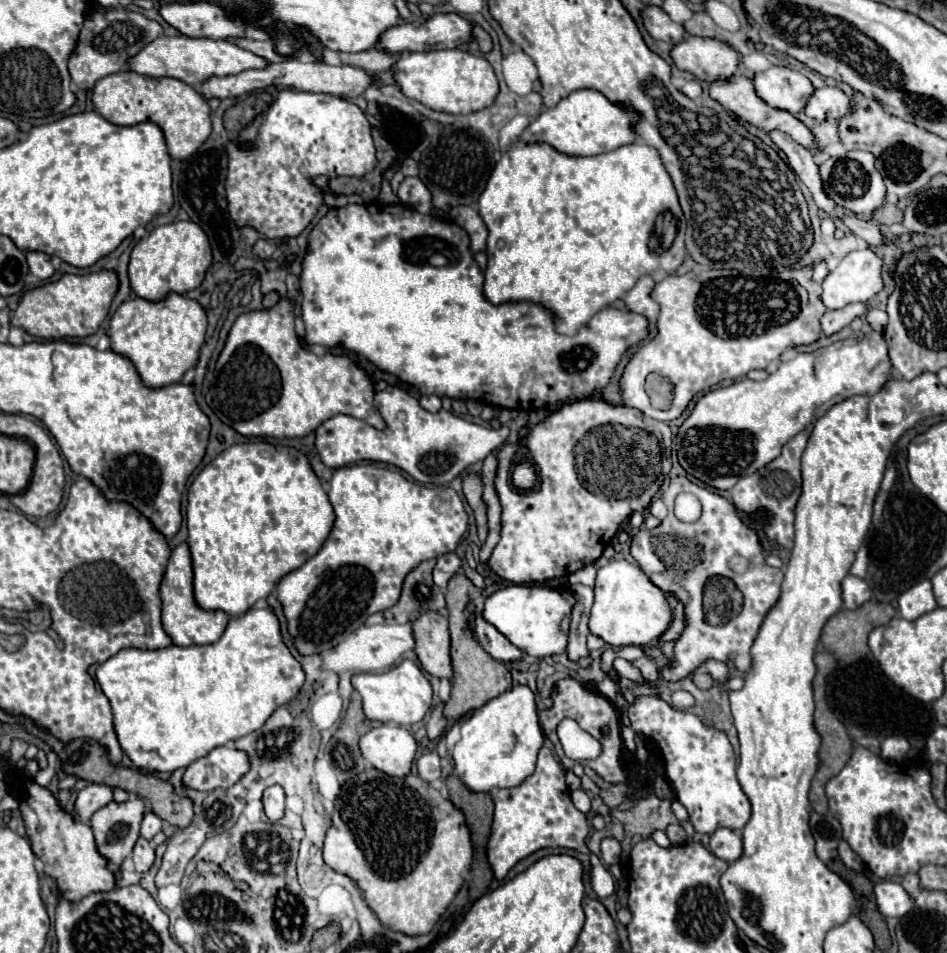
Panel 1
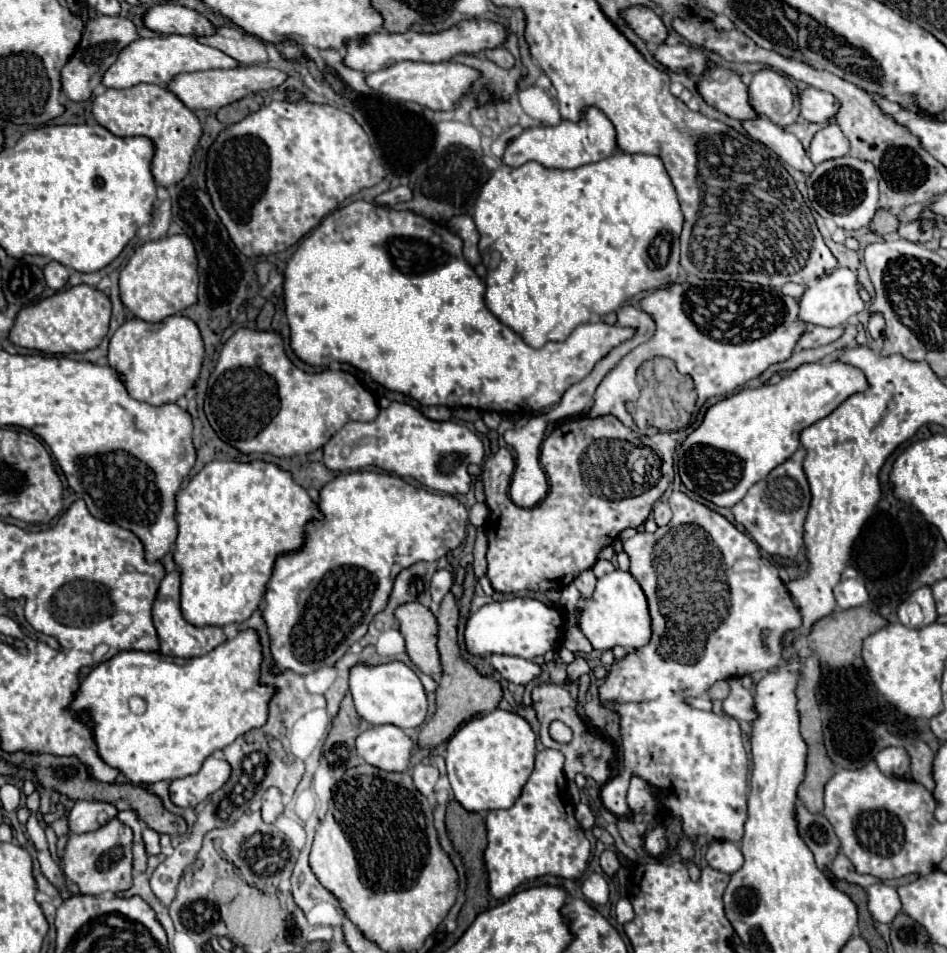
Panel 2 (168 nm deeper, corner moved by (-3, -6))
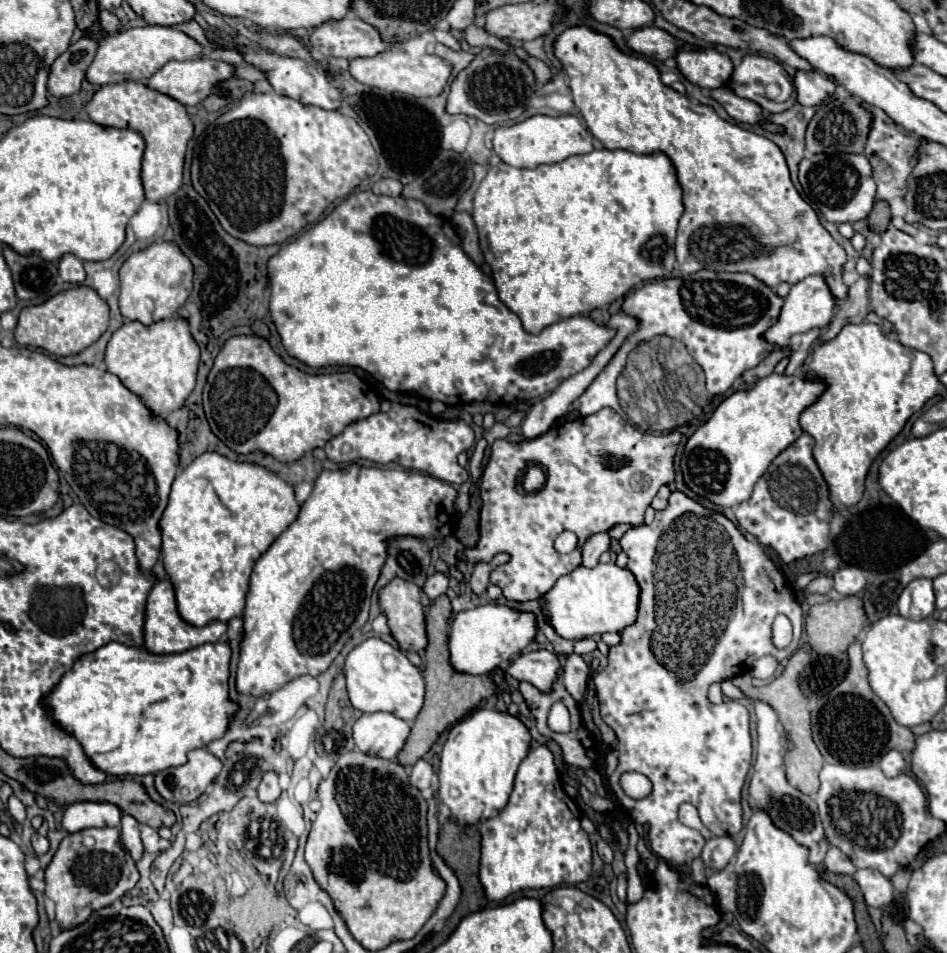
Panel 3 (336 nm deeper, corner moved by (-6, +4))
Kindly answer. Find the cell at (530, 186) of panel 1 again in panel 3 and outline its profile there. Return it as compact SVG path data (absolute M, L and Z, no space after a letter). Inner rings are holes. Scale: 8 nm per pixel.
M608 148L570 156L556 164L542 164L532 170L512 168L500 162L492 166L488 174L484 176L484 180L478 184L478 190L474 194L474 210L472 210L472 218L480 236L480 248L484 252L486 262L492 268L492 278L494 278L498 296L522 320L524 330L530 334L538 334L546 326L558 320L578 316L578 314L588 314L594 308L608 306L616 298L622 298L626 292L630 292L634 286L642 282L670 276L676 264L674 236L676 236L678 216L682 216L682 192L678 192L678 180L674 180L674 166L670 164L670 160L666 160L666 156L662 156L662 152L656 152L654 156L642 156L628 150L608 150Z

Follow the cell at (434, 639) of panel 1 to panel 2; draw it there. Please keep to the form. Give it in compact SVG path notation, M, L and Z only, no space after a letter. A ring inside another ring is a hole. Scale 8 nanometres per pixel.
M409 602L395 610L399 620L399 632L405 638L407 654L411 662L425 674L439 678L443 674L441 654L437 648L439 624L437 618L419 602Z

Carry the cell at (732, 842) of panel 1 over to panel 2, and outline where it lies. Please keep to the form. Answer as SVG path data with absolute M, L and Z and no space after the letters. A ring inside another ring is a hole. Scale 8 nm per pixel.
M727 840L713 842L709 846L705 858L707 858L711 868L725 872L725 874L733 874L735 870L739 870L743 866L741 848L735 842L727 842Z

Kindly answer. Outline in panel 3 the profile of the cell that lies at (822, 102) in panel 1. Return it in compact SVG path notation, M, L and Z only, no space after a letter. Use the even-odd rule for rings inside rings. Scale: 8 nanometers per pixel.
M798 70L794 76L796 100L802 106L816 106L834 92L834 82L816 70Z

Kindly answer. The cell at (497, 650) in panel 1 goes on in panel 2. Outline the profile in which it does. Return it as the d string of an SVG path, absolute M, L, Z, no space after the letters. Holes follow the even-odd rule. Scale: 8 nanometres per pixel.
M491 654L489 664L509 682L513 684L529 684L533 678L541 674L541 668L531 660L521 660L519 656L503 656Z

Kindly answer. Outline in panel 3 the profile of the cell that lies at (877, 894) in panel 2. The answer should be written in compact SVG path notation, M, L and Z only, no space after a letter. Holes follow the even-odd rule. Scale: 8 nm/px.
M856 870L854 880L858 882L868 906L882 908L892 902L892 884L878 870Z

